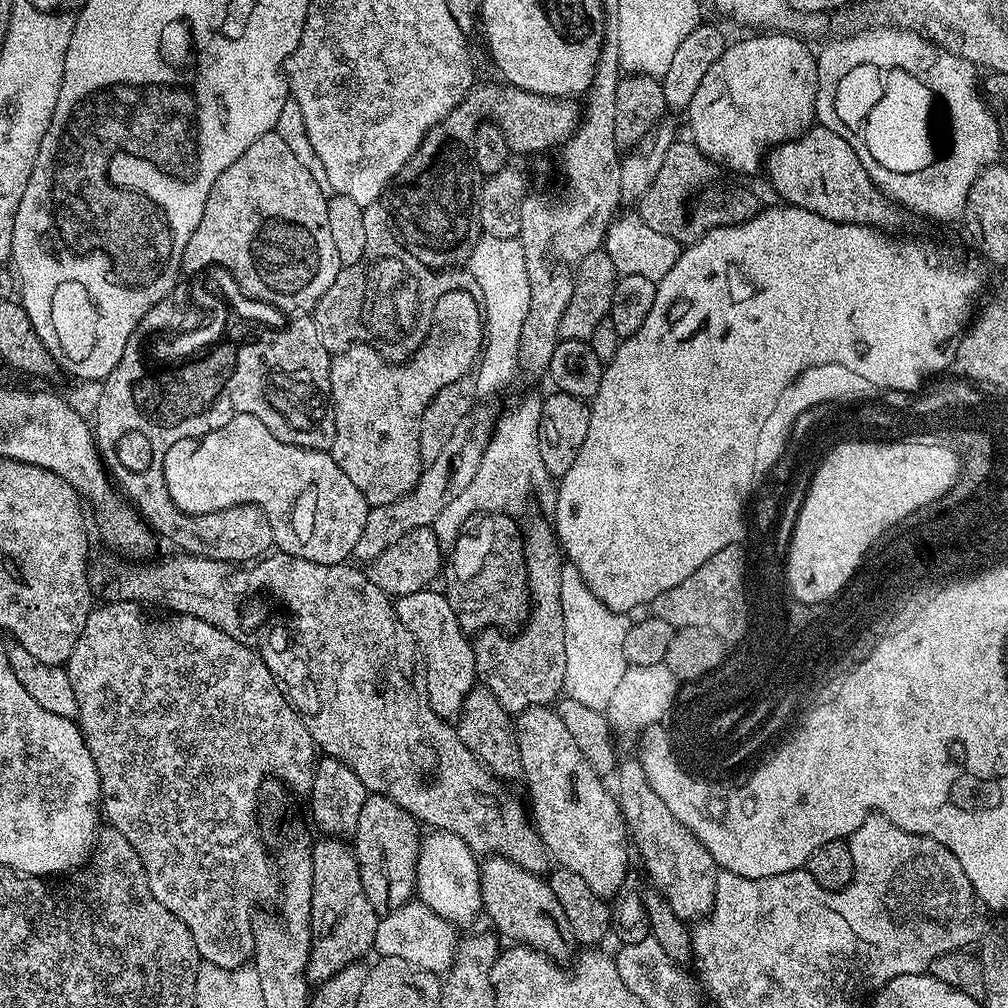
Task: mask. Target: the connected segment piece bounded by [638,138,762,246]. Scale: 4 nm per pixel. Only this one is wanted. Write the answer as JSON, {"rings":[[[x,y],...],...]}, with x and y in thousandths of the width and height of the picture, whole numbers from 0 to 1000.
{"rings":[[[672,138],[665,145],[665,149],[661,149],[657,157],[657,169],[653,169],[653,177],[649,177],[641,192],[633,199],[633,213],[641,220],[641,224],[645,224],[645,228],[653,228],[653,232],[661,232],[672,238],[675,243],[682,244],[695,238],[705,226],[728,224],[748,216],[750,211],[755,209],[756,201],[742,185],[737,182],[729,183],[726,180],[729,178],[719,168],[707,159],[702,159],[690,143],[679,139]]]}

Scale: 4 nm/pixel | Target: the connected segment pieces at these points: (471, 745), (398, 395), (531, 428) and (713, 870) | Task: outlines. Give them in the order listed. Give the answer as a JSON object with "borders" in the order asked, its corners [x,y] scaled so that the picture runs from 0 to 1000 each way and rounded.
{"borders":[[[[473,681],[462,688],[451,723],[461,740],[472,749],[472,753],[489,770],[500,776],[505,776],[504,774],[515,775],[517,773],[512,719],[509,711],[498,700],[498,696],[494,696],[494,692],[490,692],[490,688],[486,688],[484,683]]],[[[446,288],[435,296],[427,319],[427,327],[419,343],[400,359],[390,359],[375,351],[365,341],[349,341],[343,348],[329,353],[327,363],[327,387],[331,407],[331,438],[327,450],[335,462],[339,462],[343,474],[359,486],[366,502],[374,504],[402,492],[415,478],[417,459],[417,424],[419,415],[429,404],[429,396],[446,379],[465,372],[473,364],[480,339],[480,314],[478,302],[469,291],[462,288]]],[[[524,393],[509,409],[504,409],[496,418],[491,418],[488,433],[484,436],[482,446],[478,450],[478,458],[474,462],[474,468],[470,470],[462,486],[445,498],[442,506],[435,510],[435,514],[429,519],[428,524],[435,534],[435,542],[438,548],[447,549],[448,544],[454,538],[456,529],[460,527],[460,520],[467,512],[478,508],[499,508],[501,510],[513,510],[524,500],[528,487],[539,476],[545,475],[544,467],[538,462],[538,450],[536,441],[536,403],[537,398]]],[[[616,753],[613,758],[613,771],[615,770],[615,786],[613,793],[615,803],[619,809],[619,814],[623,820],[623,828],[629,843],[635,847],[639,855],[639,861],[643,864],[646,878],[651,884],[656,885],[665,897],[665,903],[673,907],[673,911],[680,915],[693,915],[705,906],[710,890],[710,871],[712,859],[688,831],[673,812],[669,812],[669,807],[649,788],[649,780],[641,772],[641,764],[635,759],[634,753]]]]}

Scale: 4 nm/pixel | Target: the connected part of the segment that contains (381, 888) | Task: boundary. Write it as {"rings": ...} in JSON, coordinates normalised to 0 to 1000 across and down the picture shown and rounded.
{"rings":[[[368,788],[363,796],[359,796],[359,808],[355,808],[355,819],[351,826],[351,844],[355,863],[359,867],[359,883],[363,883],[363,891],[367,891],[367,899],[371,899],[374,909],[386,909],[410,892],[418,832],[417,814],[399,804],[395,796]]]}

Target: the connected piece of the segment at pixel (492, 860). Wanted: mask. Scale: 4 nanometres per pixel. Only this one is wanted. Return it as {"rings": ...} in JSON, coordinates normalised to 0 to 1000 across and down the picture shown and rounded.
{"rings":[[[485,849],[476,859],[476,882],[479,908],[488,912],[487,920],[497,930],[500,928],[509,938],[534,942],[553,954],[568,951],[573,938],[567,930],[565,915],[562,915],[562,906],[539,868],[524,865],[497,849]]]}

